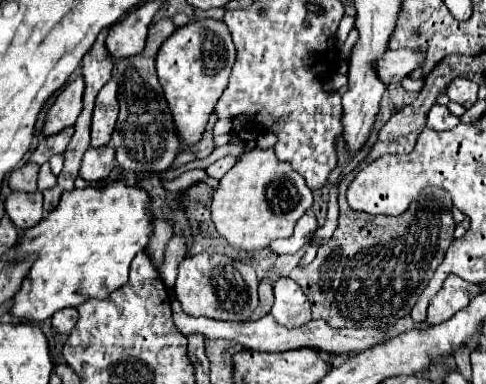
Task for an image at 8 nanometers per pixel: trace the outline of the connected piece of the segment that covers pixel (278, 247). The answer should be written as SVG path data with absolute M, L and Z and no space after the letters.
M305 213L301 221L297 221L295 231L289 239L277 239L271 243L271 249L275 253L297 253L303 245L311 241L311 237L317 231L317 217L313 213Z

